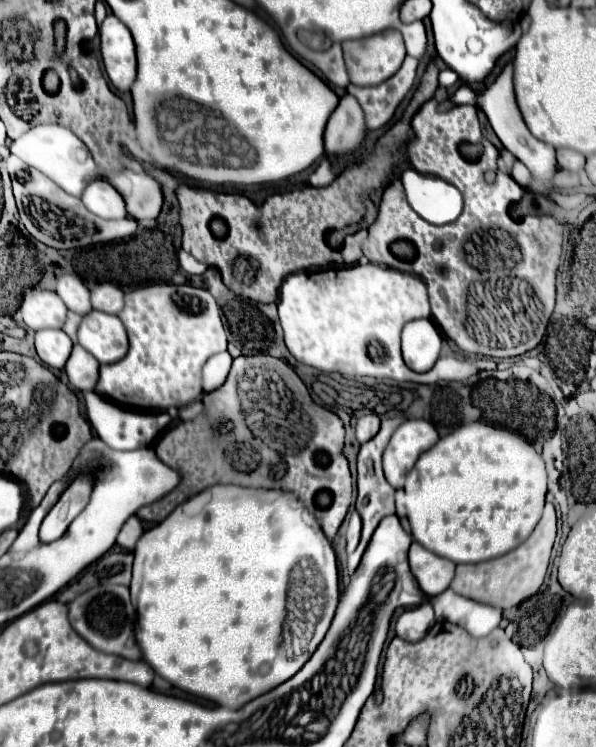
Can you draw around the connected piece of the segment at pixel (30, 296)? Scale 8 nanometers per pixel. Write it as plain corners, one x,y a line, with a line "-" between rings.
34,287
34,291
26,291
22,305
20,305
24,323
34,329
62,329
66,321
66,305
54,291
46,291
40,287

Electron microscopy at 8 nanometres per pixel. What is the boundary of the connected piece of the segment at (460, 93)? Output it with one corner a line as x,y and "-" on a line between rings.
462,85
452,97
450,97
450,101
454,103
454,105
462,105
462,103
474,103
474,89
472,87
468,87
468,85

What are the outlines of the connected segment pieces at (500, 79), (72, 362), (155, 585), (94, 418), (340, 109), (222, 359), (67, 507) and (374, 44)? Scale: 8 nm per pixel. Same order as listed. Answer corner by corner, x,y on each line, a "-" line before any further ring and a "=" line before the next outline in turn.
508,63
502,73
488,85
484,85
480,91
476,91
476,107
482,109
494,129
494,133
498,135
498,139
502,141
502,145
518,159
522,161
530,171
532,171
532,183
528,185
530,191
534,193
542,193
542,195
548,195
550,189
552,189
552,175
554,171
558,169
556,167
556,153
554,153
554,147
552,145
546,145
542,143
540,139
536,139
524,119
522,119
522,113
516,105
516,95
514,95
514,83
512,83
512,63
=
74,345
70,359
66,361
66,373
74,389
92,391
98,383
100,363
82,345
=
214,485
206,491
210,499
206,499
206,503
198,511
188,513
186,509
184,513
182,505
178,505
162,523
148,529
136,545
134,571
130,583
130,593
138,611
138,627
140,627
140,635
136,635
136,639
146,663
168,683
186,693
210,699
222,707
240,709
242,695
246,695
246,687
254,687
254,667
266,667
266,663
270,663
270,659
278,655
278,643
282,643
282,615
286,615
286,583
288,583
286,575
290,575
290,567
294,567
294,563
298,563
302,555
286,555
286,547
290,547
290,539
294,539
294,535
286,535
286,519
282,519
286,511
278,511
278,503
290,503
294,495
286,491
250,489
238,485
=
86,397
86,415
90,425
94,427
94,431
98,433
98,437
112,449
118,451
128,451
128,449
138,449
138,447
146,447
150,445
158,433
162,433
166,429
166,425
170,423
170,415
168,413
134,413
134,411
126,411
102,397
=
344,95
330,115
324,131
324,155
342,157
356,153
366,139
366,119
360,103
352,95
=
228,351
216,353
206,361
204,365
204,391
206,393
218,389
226,381
230,373
230,365
232,365
232,357
=
80,475
68,485
68,489
62,493
58,503
46,515
40,526
39,537
42,542
49,543
64,535
66,527
88,503
90,491
92,491
92,475
=
386,29
382,33
364,37
364,39
354,39
354,41
344,41
342,43
344,49
344,61
346,61
346,69
350,67
348,75
350,75
350,83
366,87
366,85
378,85
382,81
386,81
390,75
394,75
398,71
398,67
404,61
406,49
404,49
404,39
396,29

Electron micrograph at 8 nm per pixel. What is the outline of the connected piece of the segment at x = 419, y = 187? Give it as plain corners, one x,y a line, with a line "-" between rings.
406,169
400,177
408,205
428,223
446,225
460,217
464,199
462,193
444,179
422,175

